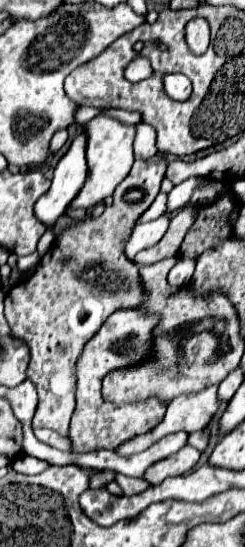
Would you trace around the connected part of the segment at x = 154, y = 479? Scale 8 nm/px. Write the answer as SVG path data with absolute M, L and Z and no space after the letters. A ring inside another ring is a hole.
M186 445L182 447L178 453L170 455L168 459L162 459L158 463L154 463L146 473L144 473L144 479L150 483L150 485L158 485L162 483L166 477L172 477L172 475L184 475L188 473L194 463L198 461L200 457L200 451Z

